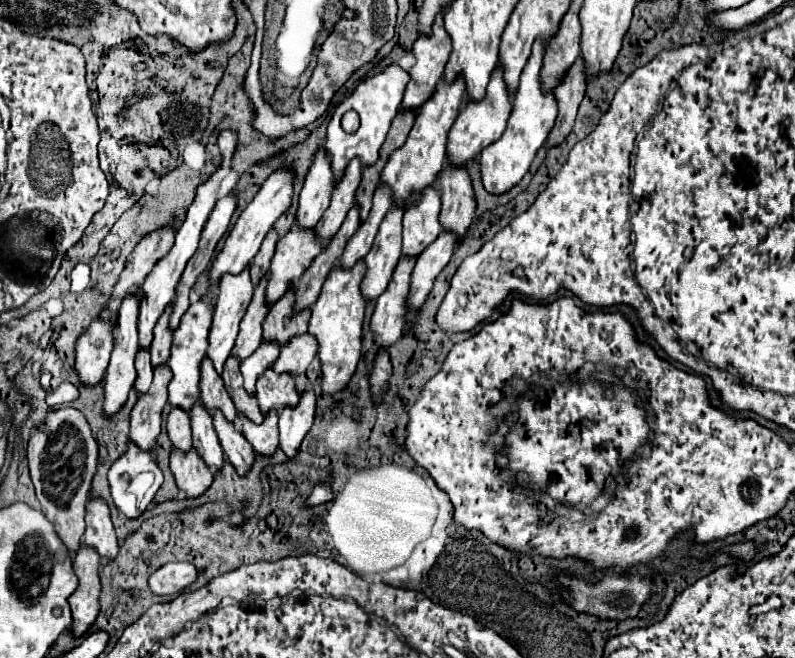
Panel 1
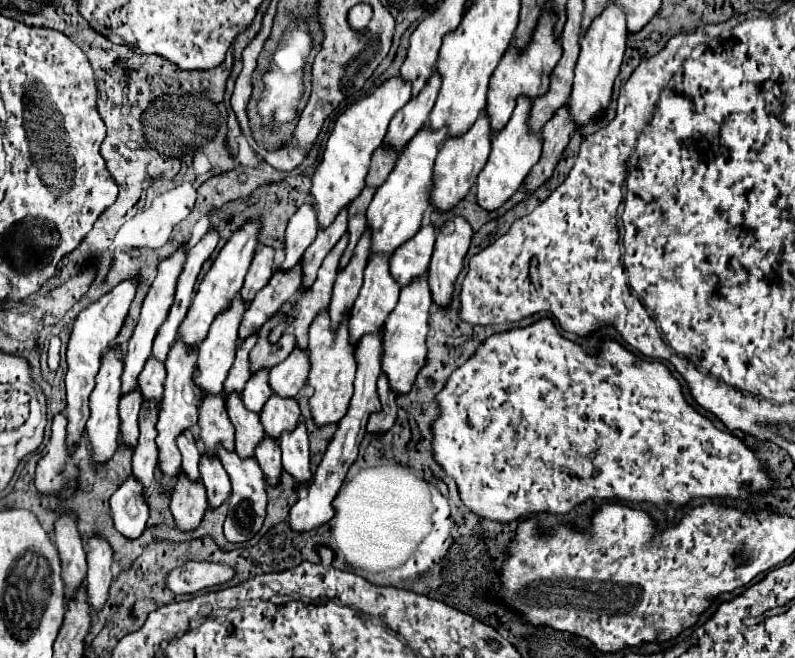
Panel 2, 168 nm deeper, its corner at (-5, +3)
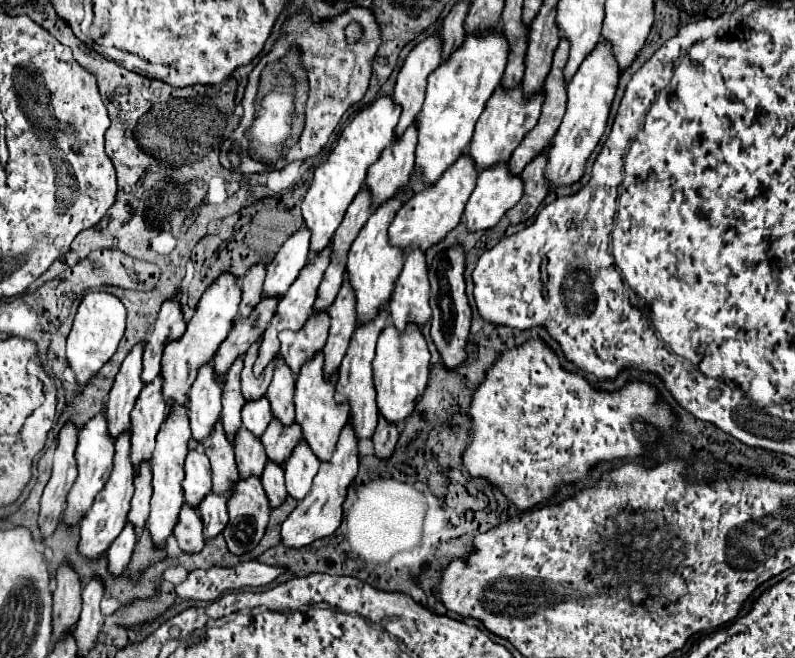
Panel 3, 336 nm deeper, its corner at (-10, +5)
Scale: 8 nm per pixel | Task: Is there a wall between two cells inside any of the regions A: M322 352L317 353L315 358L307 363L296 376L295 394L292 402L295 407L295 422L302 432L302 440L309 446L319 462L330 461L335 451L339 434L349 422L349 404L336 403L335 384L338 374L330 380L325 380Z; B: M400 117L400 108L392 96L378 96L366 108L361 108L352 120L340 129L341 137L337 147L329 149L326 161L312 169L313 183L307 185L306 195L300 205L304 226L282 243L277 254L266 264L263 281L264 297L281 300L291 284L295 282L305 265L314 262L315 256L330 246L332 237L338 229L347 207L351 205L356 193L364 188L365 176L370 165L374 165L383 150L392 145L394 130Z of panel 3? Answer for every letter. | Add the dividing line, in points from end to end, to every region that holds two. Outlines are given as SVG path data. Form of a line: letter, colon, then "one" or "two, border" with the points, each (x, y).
A: one
B: two, border (304, 225), (310, 233), (307, 252), (308, 263)

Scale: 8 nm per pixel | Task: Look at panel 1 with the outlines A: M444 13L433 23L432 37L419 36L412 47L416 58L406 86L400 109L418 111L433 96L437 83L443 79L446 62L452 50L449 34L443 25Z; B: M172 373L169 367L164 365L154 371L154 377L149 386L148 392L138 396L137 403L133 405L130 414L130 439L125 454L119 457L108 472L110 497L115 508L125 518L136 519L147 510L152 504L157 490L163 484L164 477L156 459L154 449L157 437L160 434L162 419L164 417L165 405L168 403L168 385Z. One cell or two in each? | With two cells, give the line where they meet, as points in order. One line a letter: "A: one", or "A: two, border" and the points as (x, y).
A: one
B: two, border (129, 439), (137, 448), (143, 449), (146, 452), (152, 452)

